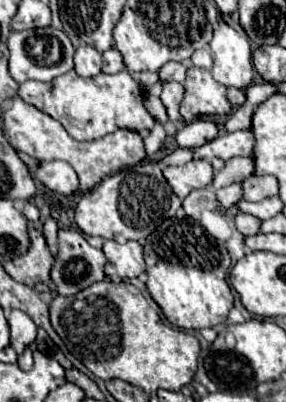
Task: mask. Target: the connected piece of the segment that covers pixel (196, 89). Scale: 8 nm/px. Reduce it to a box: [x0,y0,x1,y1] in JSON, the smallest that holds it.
[181,66,233,122]

